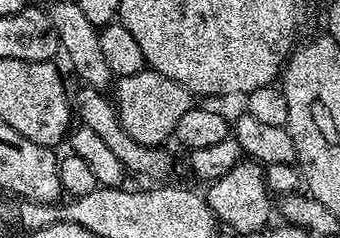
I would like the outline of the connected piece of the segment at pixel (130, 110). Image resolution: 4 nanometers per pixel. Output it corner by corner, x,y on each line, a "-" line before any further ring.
145,67
138,75
126,75
119,78
114,85
114,106
120,126
138,143
143,145
163,146
167,137
175,134
182,115
194,107
194,95
184,85
174,79
166,79
156,69

